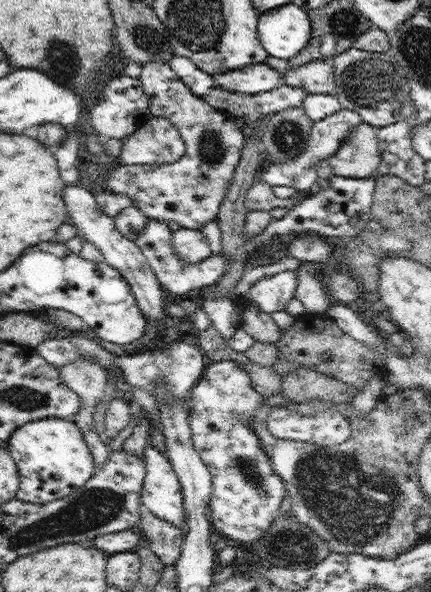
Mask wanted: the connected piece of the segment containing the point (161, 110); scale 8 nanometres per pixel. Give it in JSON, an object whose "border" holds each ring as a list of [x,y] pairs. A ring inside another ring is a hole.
{"border":[[[164,62],[144,64],[139,80],[149,103],[150,115],[169,119],[176,126],[184,140],[185,152],[174,163],[130,165],[116,162],[114,167],[105,174],[108,192],[129,195],[133,205],[152,219],[165,222],[176,221],[182,228],[200,230],[205,223],[217,219],[220,204],[231,184],[236,166],[241,160],[241,153],[247,140],[246,127],[227,113],[210,107],[199,95],[194,95],[169,64]]]}

